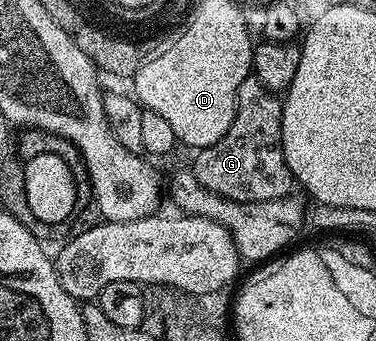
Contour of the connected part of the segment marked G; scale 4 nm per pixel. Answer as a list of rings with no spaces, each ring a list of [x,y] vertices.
[[[253,74],[240,82],[236,114],[228,134],[212,146],[197,149],[195,156],[192,171],[200,186],[241,204],[289,196],[296,184],[282,149],[282,100]]]

